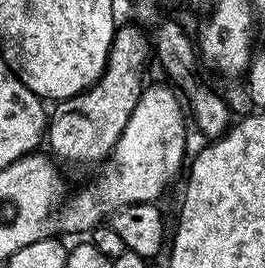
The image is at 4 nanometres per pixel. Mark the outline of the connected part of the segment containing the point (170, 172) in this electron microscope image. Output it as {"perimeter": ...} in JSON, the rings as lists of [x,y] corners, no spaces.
{"perimeter":[[[168,84],[165,85],[142,88],[139,103],[135,103],[135,111],[131,111],[131,119],[127,119],[127,127],[123,127],[123,135],[100,166],[97,189],[93,185],[85,185],[70,199],[69,210],[65,213],[67,232],[92,231],[102,224],[106,215],[125,205],[141,206],[156,202],[157,196],[176,179],[181,164],[183,169],[186,164],[187,113],[182,98]]]}

